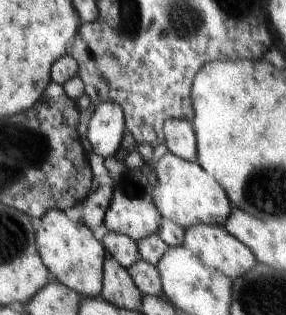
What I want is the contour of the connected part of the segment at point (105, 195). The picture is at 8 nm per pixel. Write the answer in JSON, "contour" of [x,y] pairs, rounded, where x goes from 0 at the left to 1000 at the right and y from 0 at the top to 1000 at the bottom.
{"contour":[[[346,590],[287,641],[294,711],[339,749],[360,737],[364,689],[388,644],[392,613],[392,590]]]}

